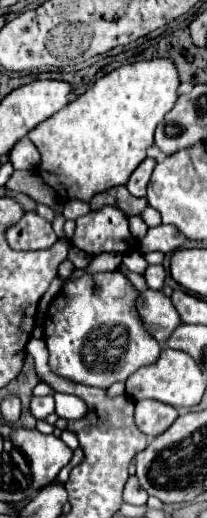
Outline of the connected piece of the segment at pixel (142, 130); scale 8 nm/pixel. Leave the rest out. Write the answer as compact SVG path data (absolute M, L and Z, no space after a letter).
M171 59L137 61L103 75L89 91L29 133L41 153L37 173L63 201L89 201L95 193L125 185L131 171L147 157L155 127L177 103L177 89L179 71Z

